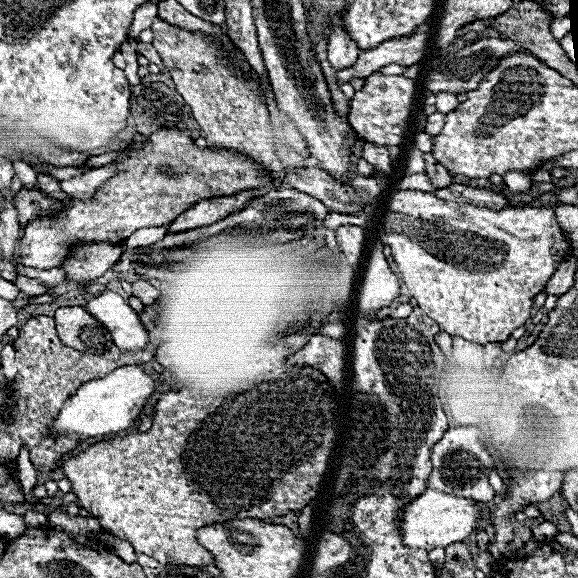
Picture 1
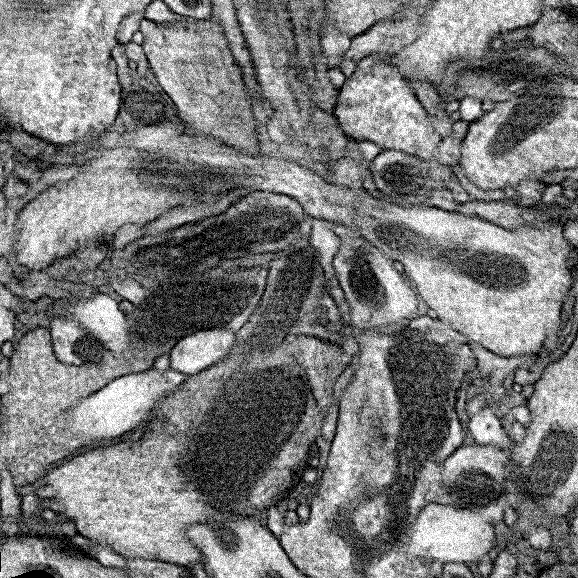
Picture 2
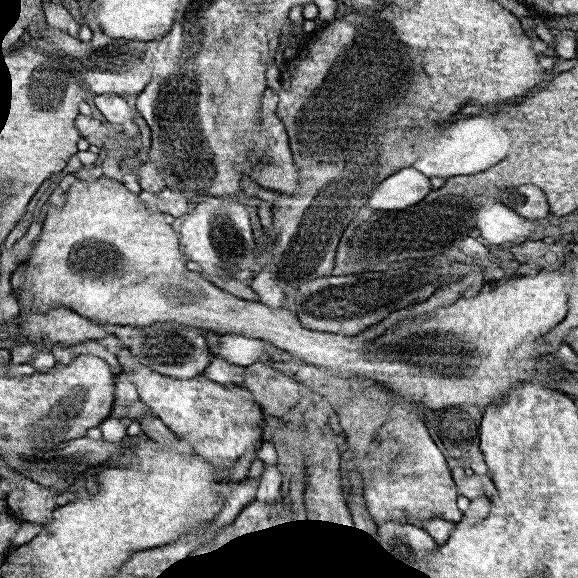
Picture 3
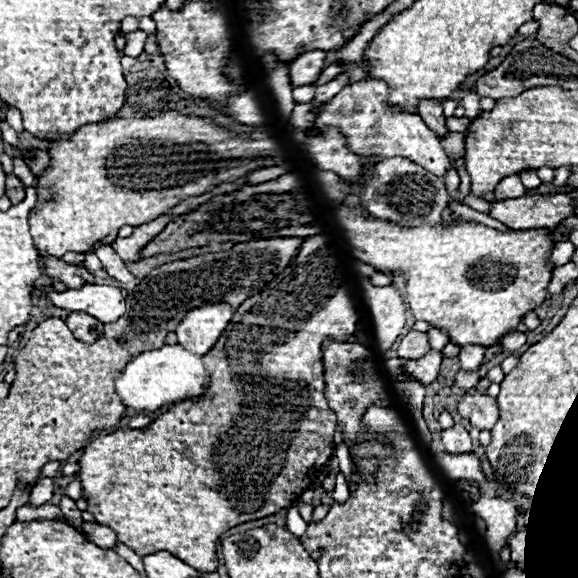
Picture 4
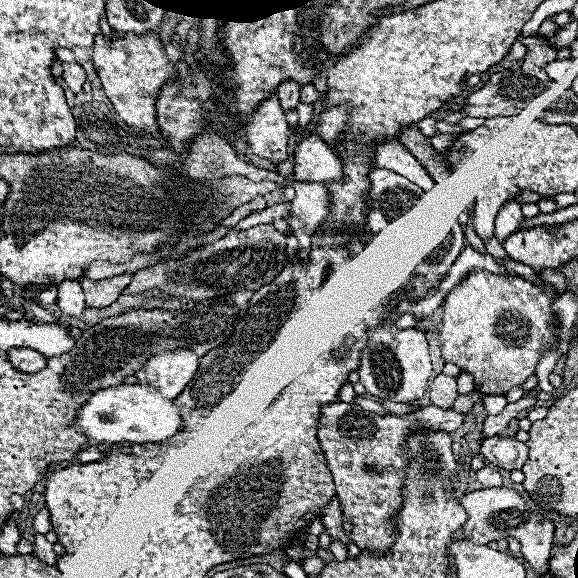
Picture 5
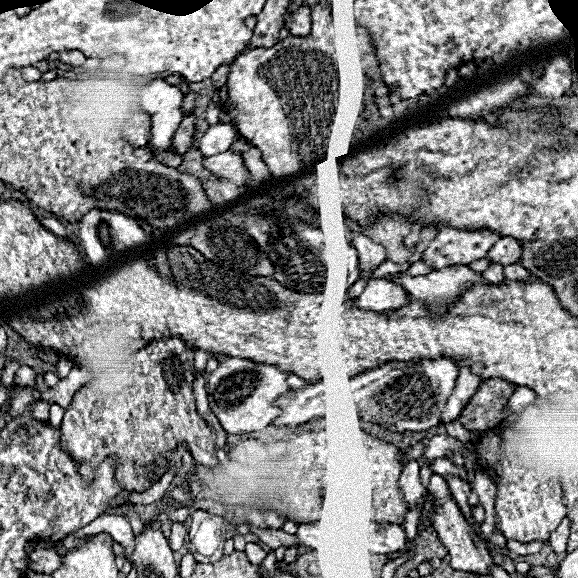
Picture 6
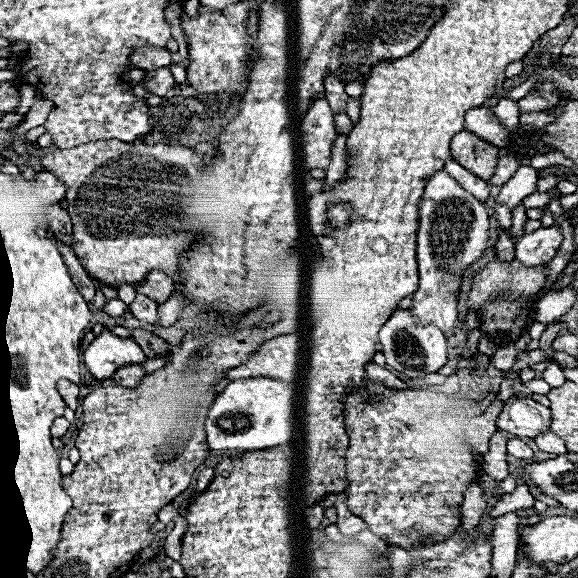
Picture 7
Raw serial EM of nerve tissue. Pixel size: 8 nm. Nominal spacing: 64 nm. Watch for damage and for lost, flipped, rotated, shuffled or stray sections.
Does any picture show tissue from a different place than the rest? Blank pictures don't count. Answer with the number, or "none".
none

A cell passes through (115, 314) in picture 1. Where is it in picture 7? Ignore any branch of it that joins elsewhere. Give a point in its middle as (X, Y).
(109, 353)

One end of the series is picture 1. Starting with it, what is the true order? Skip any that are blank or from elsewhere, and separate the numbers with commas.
1, 2, 3, 4, 5, 6, 7

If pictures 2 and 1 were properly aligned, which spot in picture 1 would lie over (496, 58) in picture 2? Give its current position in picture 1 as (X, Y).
(469, 50)

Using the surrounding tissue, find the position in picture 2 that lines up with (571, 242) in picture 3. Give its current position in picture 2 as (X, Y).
(24, 297)

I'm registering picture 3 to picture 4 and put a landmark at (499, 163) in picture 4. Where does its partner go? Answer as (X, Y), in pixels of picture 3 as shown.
(76, 378)

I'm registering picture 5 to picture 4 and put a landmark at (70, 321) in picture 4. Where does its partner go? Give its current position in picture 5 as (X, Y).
(12, 356)

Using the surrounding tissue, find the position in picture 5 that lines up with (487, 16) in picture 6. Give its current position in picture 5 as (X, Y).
(5, 30)

